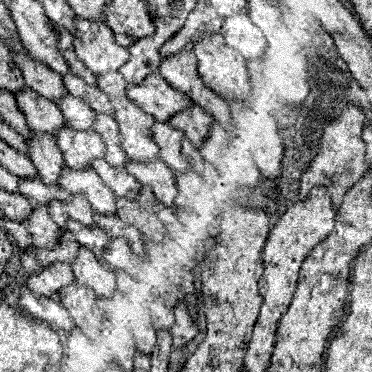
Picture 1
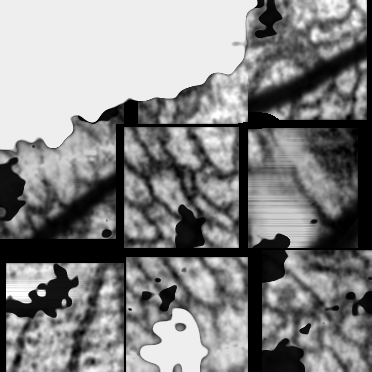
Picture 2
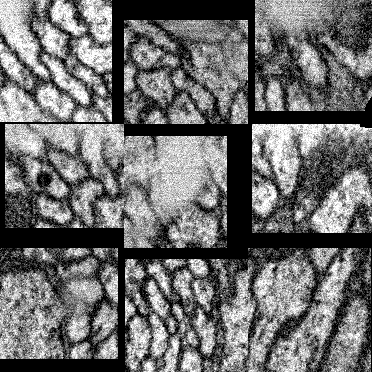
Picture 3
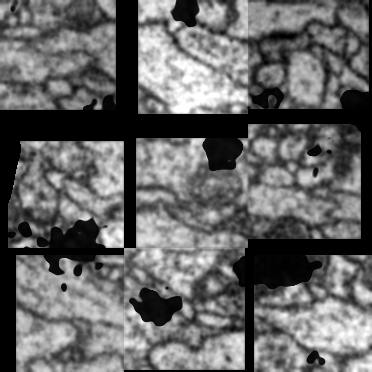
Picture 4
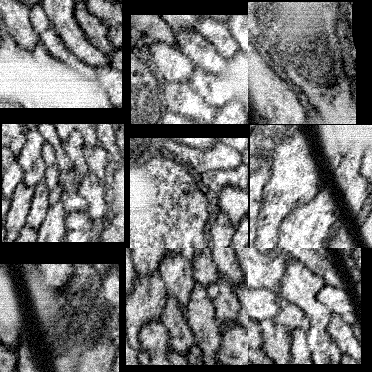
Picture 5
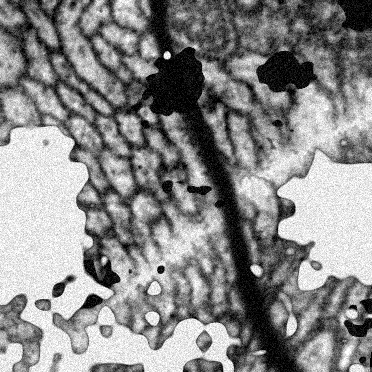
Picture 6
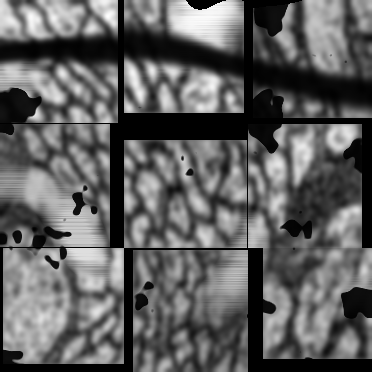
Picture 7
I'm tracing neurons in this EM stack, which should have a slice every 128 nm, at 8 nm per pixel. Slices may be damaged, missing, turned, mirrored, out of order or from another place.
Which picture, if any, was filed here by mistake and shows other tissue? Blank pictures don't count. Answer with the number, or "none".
4

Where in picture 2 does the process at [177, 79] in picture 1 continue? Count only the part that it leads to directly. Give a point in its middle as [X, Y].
[353, 360]

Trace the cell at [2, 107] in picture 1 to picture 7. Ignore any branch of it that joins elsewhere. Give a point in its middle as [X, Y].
[85, 164]

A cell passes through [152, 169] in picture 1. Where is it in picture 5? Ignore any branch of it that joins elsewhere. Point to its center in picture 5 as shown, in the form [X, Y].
[201, 314]

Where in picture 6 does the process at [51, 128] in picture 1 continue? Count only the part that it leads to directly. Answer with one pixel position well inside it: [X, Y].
[119, 172]

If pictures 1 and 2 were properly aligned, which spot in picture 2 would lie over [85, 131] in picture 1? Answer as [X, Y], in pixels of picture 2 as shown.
[217, 275]

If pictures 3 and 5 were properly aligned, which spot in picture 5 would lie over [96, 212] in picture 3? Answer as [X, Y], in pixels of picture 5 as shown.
[228, 117]

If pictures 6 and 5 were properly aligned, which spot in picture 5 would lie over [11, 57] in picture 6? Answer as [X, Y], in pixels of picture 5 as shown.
[6, 38]

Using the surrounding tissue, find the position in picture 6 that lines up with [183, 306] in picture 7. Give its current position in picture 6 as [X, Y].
[203, 304]

